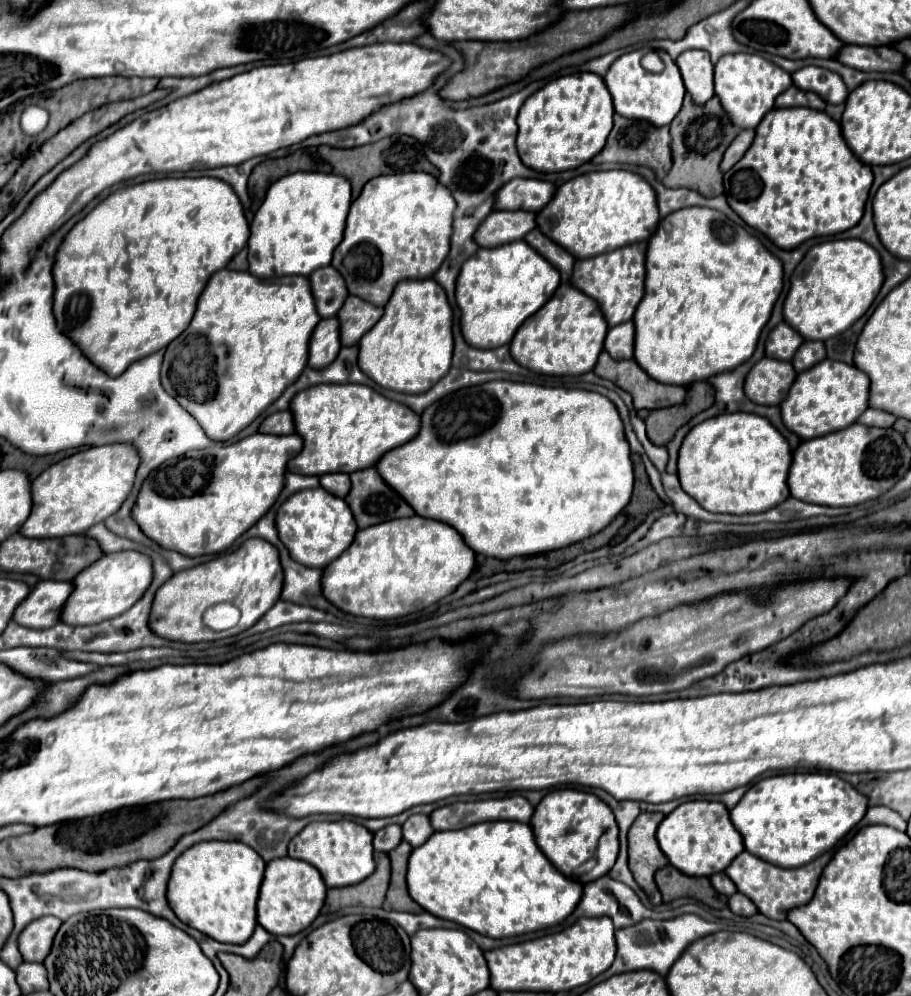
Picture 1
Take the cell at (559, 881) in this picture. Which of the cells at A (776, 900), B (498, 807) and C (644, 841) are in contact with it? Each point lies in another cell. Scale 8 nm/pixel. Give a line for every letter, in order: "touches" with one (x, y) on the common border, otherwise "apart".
A: apart
B: touches (483, 822)
C: apart

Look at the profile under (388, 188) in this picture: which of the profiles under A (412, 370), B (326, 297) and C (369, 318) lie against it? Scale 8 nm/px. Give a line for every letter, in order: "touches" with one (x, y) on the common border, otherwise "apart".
A: touches (404, 280)
B: touches (343, 277)
C: touches (366, 300)

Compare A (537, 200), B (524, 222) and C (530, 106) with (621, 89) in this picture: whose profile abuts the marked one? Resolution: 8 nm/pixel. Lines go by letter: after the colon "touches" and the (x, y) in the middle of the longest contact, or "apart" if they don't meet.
A: apart
B: apart
C: touches (610, 95)

